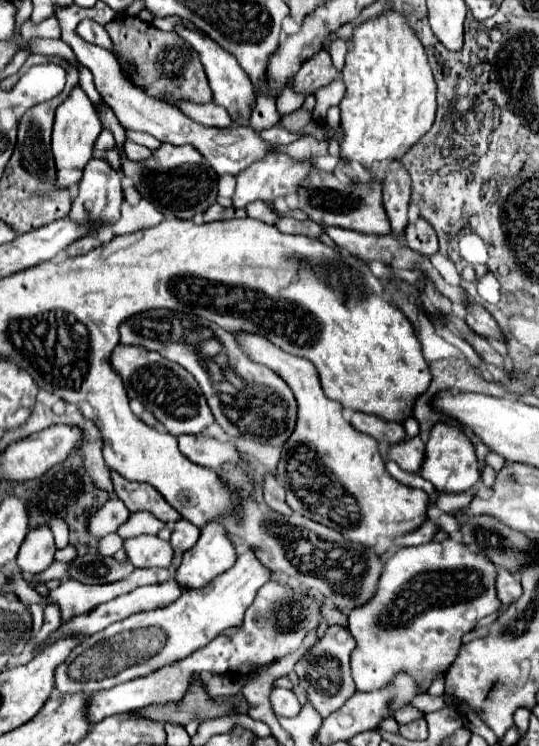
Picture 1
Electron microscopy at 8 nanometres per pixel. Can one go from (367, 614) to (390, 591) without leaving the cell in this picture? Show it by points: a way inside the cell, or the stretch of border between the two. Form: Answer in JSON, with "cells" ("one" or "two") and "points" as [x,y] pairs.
{"cells":"one","points":[[376,601]]}

